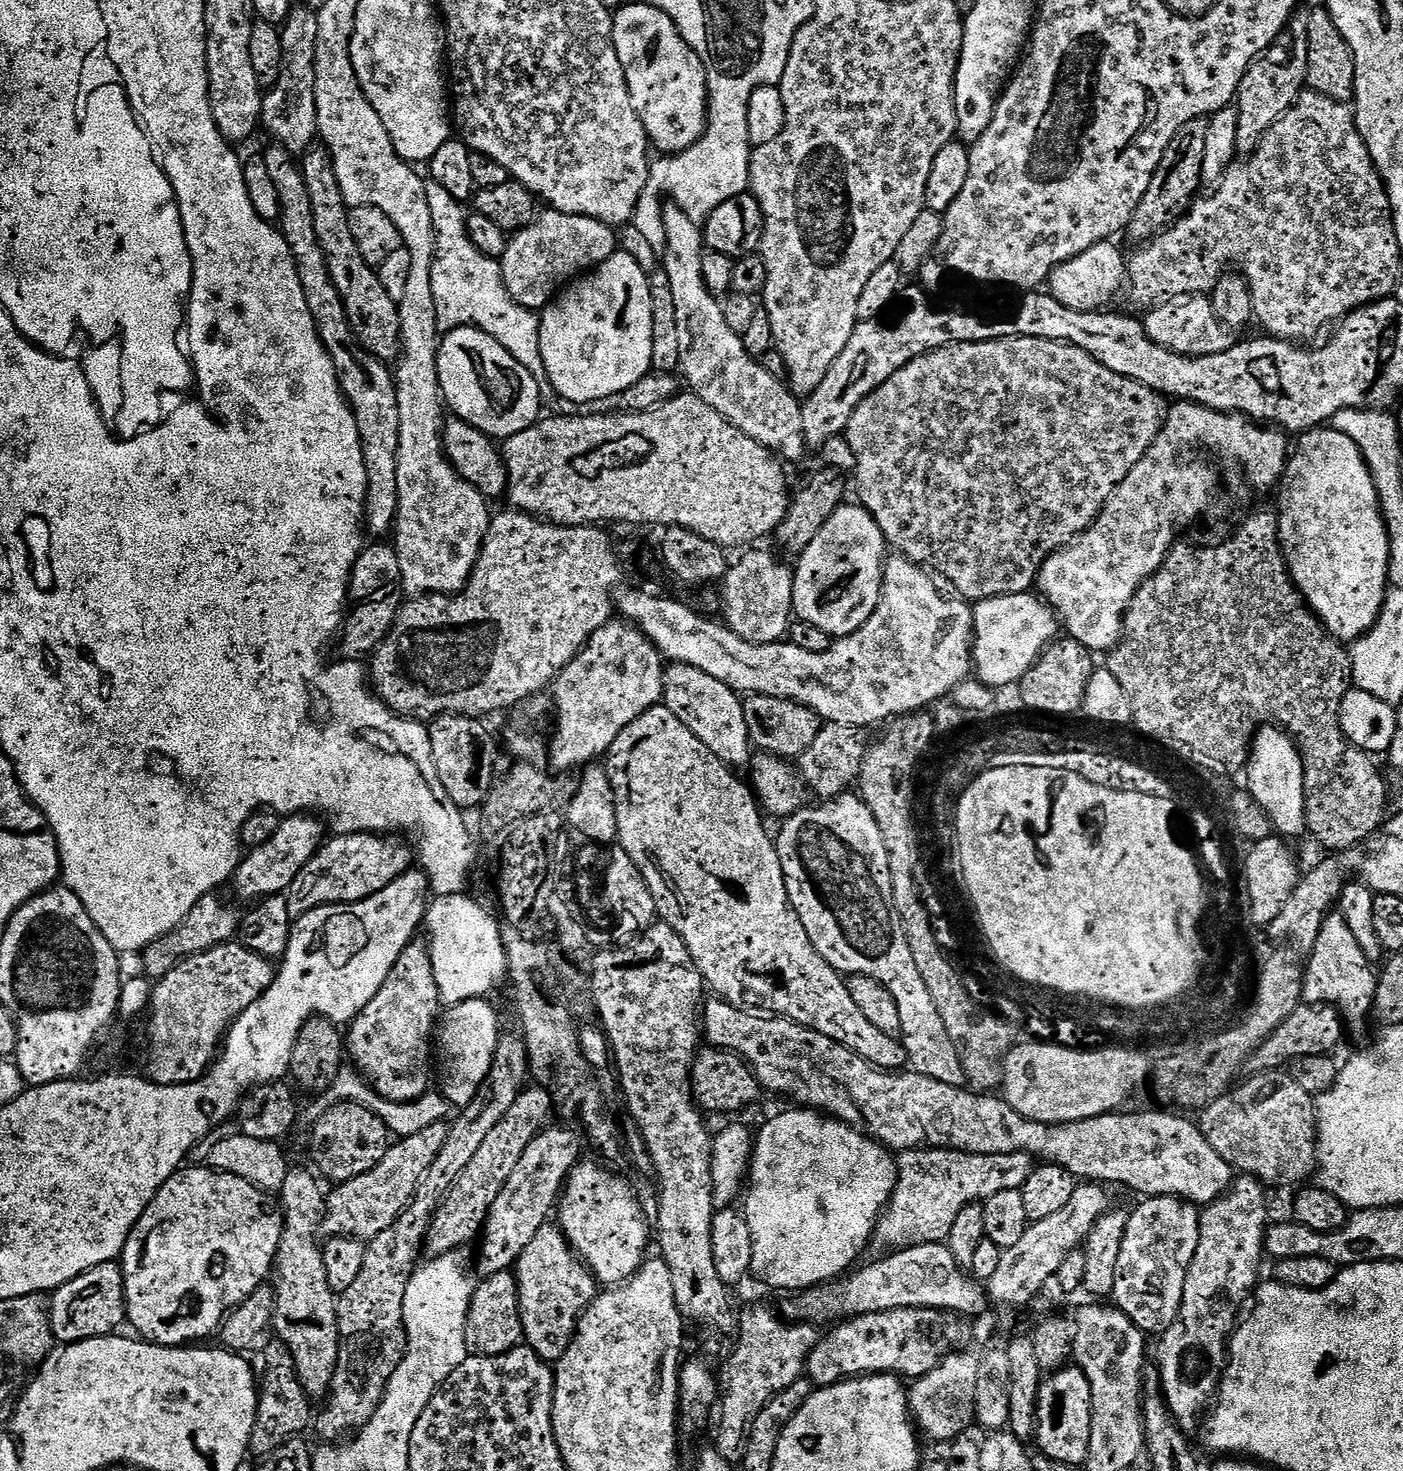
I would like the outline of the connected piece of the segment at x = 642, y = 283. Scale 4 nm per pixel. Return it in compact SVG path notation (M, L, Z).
M617 250L613 256L606 258L599 266L591 272L581 275L571 281L553 298L546 307L539 313L540 317L540 354L544 363L544 370L547 376L547 383L552 383L552 388L564 400L569 400L572 404L592 404L595 400L608 400L619 397L620 393L625 392L638 378L649 375L653 371L652 366L652 339L654 338L654 322L650 318L650 286L648 285L649 273L642 270L642 266L625 250Z

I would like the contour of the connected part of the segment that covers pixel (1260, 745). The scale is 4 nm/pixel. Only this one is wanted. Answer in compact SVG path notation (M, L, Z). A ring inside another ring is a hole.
M1264 726L1253 736L1248 753L1246 773L1247 791L1266 810L1273 829L1281 837L1305 835L1304 823L1304 767L1296 741L1279 726Z

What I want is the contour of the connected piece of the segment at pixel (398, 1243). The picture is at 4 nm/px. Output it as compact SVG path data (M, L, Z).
M503 1033L496 1044L490 1072L478 1088L478 1093L459 1111L461 1113L456 1120L451 1121L446 1142L420 1181L412 1201L390 1227L365 1245L366 1255L356 1281L350 1285L350 1290L339 1293L336 1302L340 1335L338 1366L334 1370L328 1395L322 1401L324 1409L321 1412L319 1409L314 1416L314 1429L324 1442L339 1441L363 1428L380 1405L384 1390L404 1357L406 1286L415 1272L416 1258L418 1256L419 1259L424 1237L431 1227L431 1217L450 1185L478 1152L483 1139L494 1130L520 1096L529 1072L528 1048L523 1037L517 1033Z

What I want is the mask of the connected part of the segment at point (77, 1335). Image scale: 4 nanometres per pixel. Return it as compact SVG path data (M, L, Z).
M116 1262L99 1264L66 1282L51 1293L48 1317L52 1335L61 1345L113 1335L126 1320L123 1268Z

